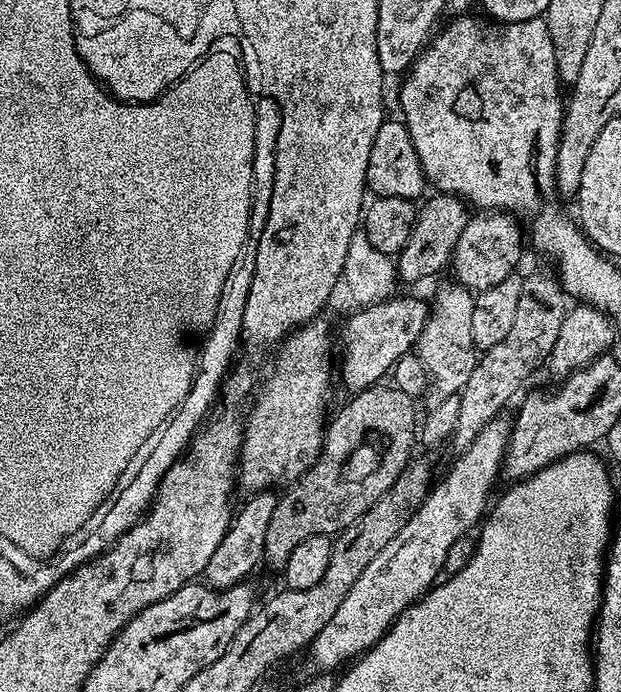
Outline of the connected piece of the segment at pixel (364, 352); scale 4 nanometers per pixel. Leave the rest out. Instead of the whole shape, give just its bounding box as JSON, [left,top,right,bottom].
[338,295,430,393]

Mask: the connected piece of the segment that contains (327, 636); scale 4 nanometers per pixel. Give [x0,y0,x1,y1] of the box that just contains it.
[306,419,512,673]

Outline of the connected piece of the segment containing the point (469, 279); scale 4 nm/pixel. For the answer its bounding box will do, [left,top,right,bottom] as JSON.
[450,210,522,292]

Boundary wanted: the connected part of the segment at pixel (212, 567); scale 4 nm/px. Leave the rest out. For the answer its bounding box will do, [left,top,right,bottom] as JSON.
[202,490,278,590]

